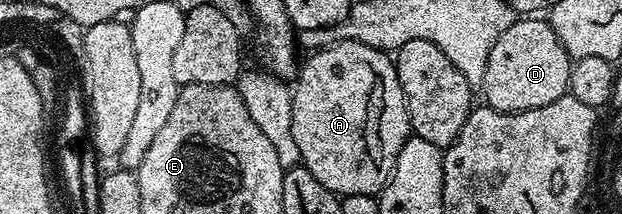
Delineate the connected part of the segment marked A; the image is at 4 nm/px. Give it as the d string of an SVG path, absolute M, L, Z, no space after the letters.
M343 40L339 44L331 44L328 48L320 48L312 51L308 60L302 61L297 73L297 79L293 84L292 98L292 126L294 141L300 151L302 167L307 168L330 192L338 194L340 197L352 196L353 194L369 194L375 196L383 191L387 181L391 179L391 172L397 162L397 154L401 154L401 146L405 146L408 136L412 135L411 119L409 110L405 102L405 94L401 90L401 82L397 78L394 59L386 51L378 48L370 48L356 40Z

